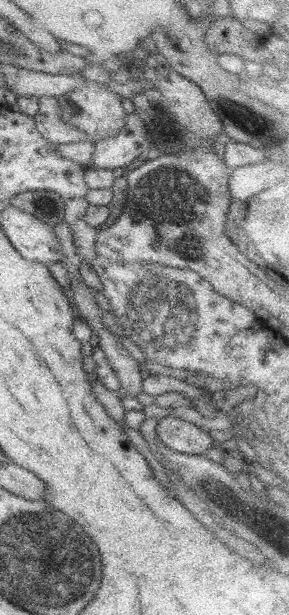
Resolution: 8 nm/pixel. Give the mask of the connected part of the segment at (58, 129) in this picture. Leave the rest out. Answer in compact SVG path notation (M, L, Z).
M55 96L38 97L38 110L32 117L36 130L49 143L63 145L86 139L84 133L62 120L60 107Z

